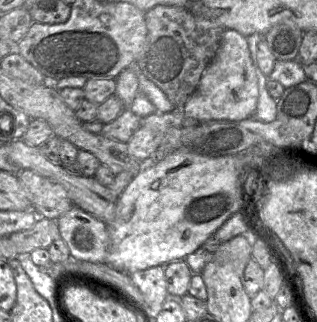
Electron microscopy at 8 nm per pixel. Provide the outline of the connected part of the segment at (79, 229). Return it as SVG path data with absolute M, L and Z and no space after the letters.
M73 206L57 220L57 224L72 258L106 263L110 236L105 222Z

